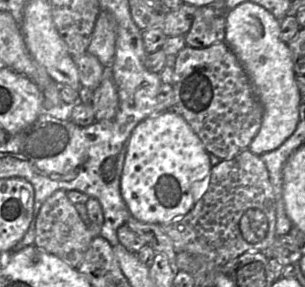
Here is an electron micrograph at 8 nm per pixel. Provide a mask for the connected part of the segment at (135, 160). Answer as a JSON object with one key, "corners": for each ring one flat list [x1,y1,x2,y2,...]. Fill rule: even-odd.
{"corners":[[174,110,142,120,128,140,120,193,132,217,163,224,183,217,207,190,211,165,209,153,186,120]]}

